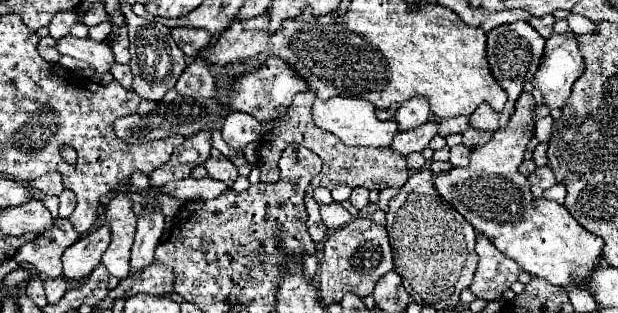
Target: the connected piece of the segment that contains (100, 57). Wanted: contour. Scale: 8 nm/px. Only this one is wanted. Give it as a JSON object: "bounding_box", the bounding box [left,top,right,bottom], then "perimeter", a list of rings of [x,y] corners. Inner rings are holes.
{"bounding_box":[56,35,114,75],"perimeter":[[[66,35],[56,41],[56,49],[60,55],[74,57],[78,61],[90,63],[98,75],[104,75],[110,71],[110,65],[114,63],[114,53],[108,43],[98,43],[92,39],[76,39],[72,35]]]}

